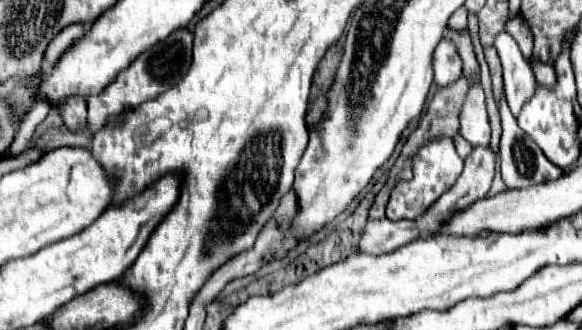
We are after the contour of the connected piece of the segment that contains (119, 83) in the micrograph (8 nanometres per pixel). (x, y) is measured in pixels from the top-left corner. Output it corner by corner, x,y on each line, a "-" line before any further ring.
187,28
175,30
167,40
163,40
163,42
155,44
151,50
139,54
131,62
131,66
127,70
119,72
119,76
101,94
87,98
87,104
89,104
87,120
91,120
91,124
95,124
95,132
99,130
99,124
103,124
103,116
111,116
111,114
119,114
129,108
137,108
139,104
143,104
147,100
155,100
159,94
173,88
175,84
179,84
179,80
187,74
189,64
191,64
191,44
193,44
193,34

